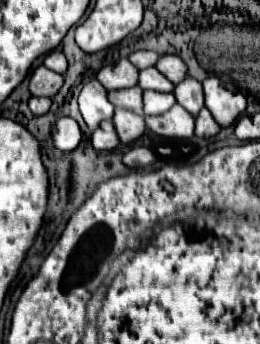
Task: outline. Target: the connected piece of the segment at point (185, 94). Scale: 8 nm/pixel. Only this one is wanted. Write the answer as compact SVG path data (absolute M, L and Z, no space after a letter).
M187 77L185 81L181 81L181 83L175 87L173 95L177 97L177 103L183 105L193 117L205 107L205 105L203 105L203 87L201 87L201 83L199 83L197 79Z

